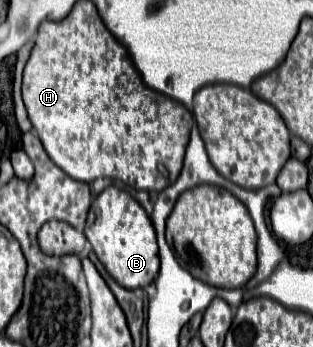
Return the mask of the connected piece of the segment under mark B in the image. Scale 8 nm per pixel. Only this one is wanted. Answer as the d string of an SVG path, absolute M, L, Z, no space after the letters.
M116 186L104 188L100 192L88 212L86 240L92 244L98 260L106 266L108 274L124 288L142 288L154 280L158 274L158 246L154 226L146 214L146 210L124 190Z

